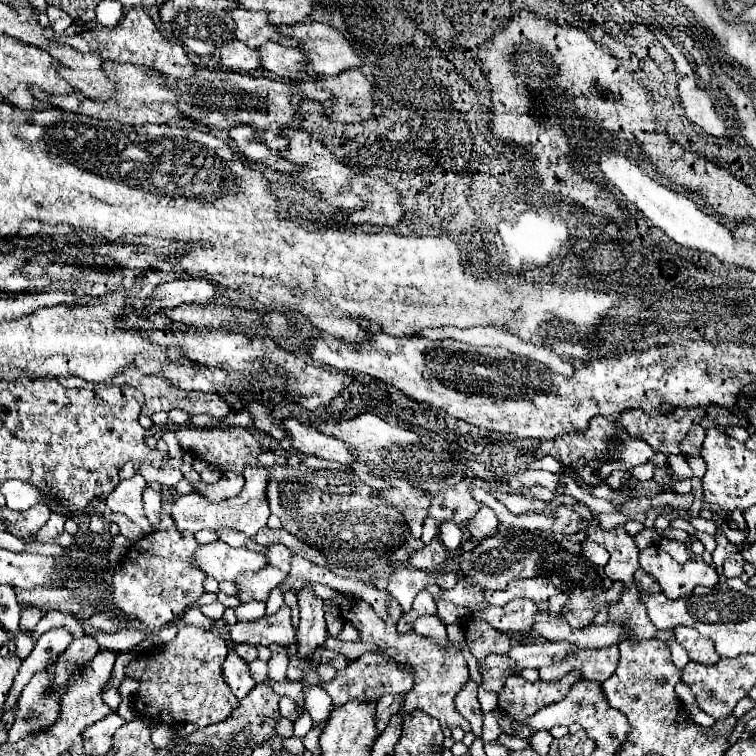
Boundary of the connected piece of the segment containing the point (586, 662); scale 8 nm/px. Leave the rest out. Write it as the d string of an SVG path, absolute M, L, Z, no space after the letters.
M600 648L600 650L580 650L578 654L570 654L566 660L540 668L540 680L552 682L560 680L570 672L578 672L582 680L598 680L604 682L614 674L618 664L618 648Z

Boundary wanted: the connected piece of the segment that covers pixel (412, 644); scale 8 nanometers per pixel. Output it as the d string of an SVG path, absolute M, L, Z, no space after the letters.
M336 592L332 598L330 598L330 604L336 610L336 614L352 624L358 632L360 632L360 640L362 642L370 642L374 646L378 646L378 654L382 652L384 658L388 660L394 660L398 666L402 668L412 668L412 676L414 676L414 686L412 690L404 696L404 704L398 712L398 716L406 716L414 710L422 710L434 718L440 720L440 726L442 730L452 730L452 728L460 728L460 720L464 720L456 706L454 706L454 696L462 690L462 686L468 682L468 670L464 666L464 656L462 652L456 648L456 646L448 646L448 650L444 650L442 646L434 644L432 640L428 638L422 638L418 636L416 632L408 632L408 634L400 634L396 632L396 620L400 618L400 608L398 608L398 602L392 602L390 606L390 616L386 620L382 620L374 608L360 600L360 598L354 598L354 596L346 596L346 594L340 594Z

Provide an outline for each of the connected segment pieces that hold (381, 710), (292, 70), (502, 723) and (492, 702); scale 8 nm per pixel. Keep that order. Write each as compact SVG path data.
M386 694L386 696L382 696L382 698L376 702L376 728L380 728L380 734L382 734L384 728L388 726L390 718L398 712L400 704L402 704L402 694L398 694L398 696Z
M272 42L264 44L264 48L260 48L258 54L260 54L260 68L272 72L280 80L290 80L288 76L304 72L302 68L304 52L300 48L286 48Z
M498 706L494 712L498 714L498 726L500 726L500 732L506 734L506 736L516 736L516 726L514 726L516 720L512 720L512 714L510 714L508 710L500 708L500 706Z
M479 690L478 700L481 706L481 710L484 713L488 713L494 710L498 706L498 694L495 692Z

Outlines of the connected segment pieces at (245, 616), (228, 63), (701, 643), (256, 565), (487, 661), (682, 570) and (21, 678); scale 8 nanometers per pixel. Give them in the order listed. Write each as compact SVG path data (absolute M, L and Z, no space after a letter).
M246 602L242 604L242 620L258 620L266 614L266 604L264 602Z
M232 40L220 48L220 62L226 70L248 72L248 70L258 68L258 54L256 50L244 46L242 42Z
M678 626L674 630L676 634L676 642L688 652L688 656L694 662L702 662L702 664L714 664L720 660L712 640L706 640L704 636L700 636L694 628L686 628L686 626Z
M220 540L202 544L192 556L192 564L200 568L206 576L222 580L236 580L244 570L260 570L266 566L264 554L250 552L248 548L232 548Z
M490 654L484 658L482 664L482 676L484 676L484 688L486 690L500 690L504 686L504 680L514 674L514 660L508 656Z
M648 546L640 552L640 568L656 578L662 594L666 594L668 598L686 596L694 590L694 586L710 586L712 588L719 581L716 570L712 566L708 566L704 560L688 560L686 564L678 564L676 560L670 558L668 552L664 552L662 548L656 548L656 546Z
M56 626L50 628L46 634L42 634L34 646L34 650L30 652L30 656L22 662L22 666L18 668L18 674L6 694L6 702L2 710L12 710L14 704L18 702L24 686L28 684L28 680L36 674L42 672L44 668L48 668L52 662L56 662L56 658L68 648L68 644L72 642L72 632L64 626Z

